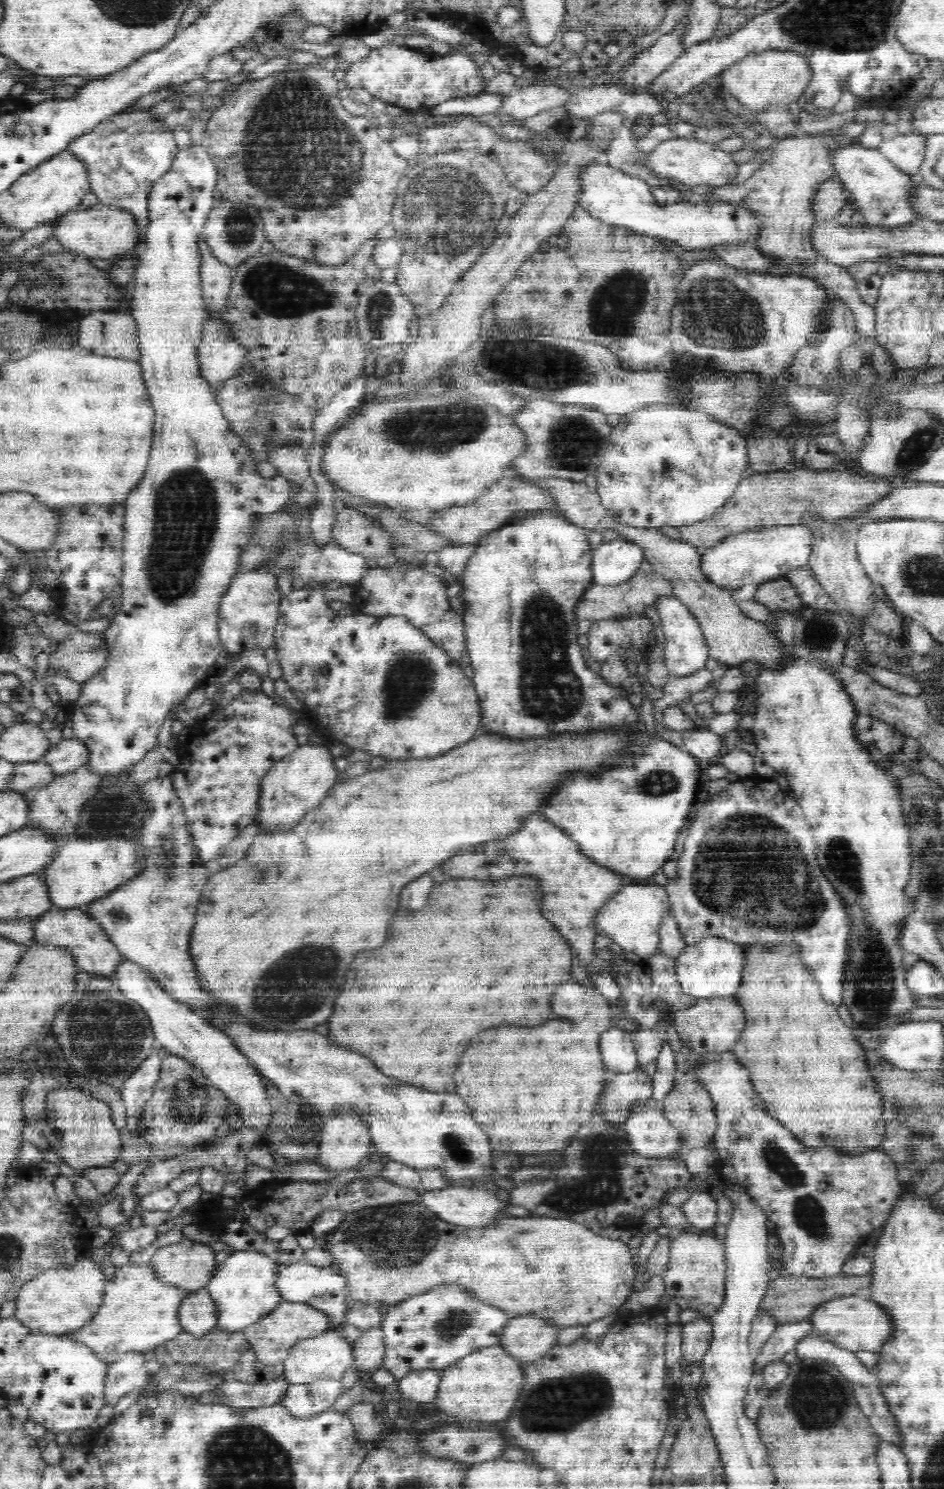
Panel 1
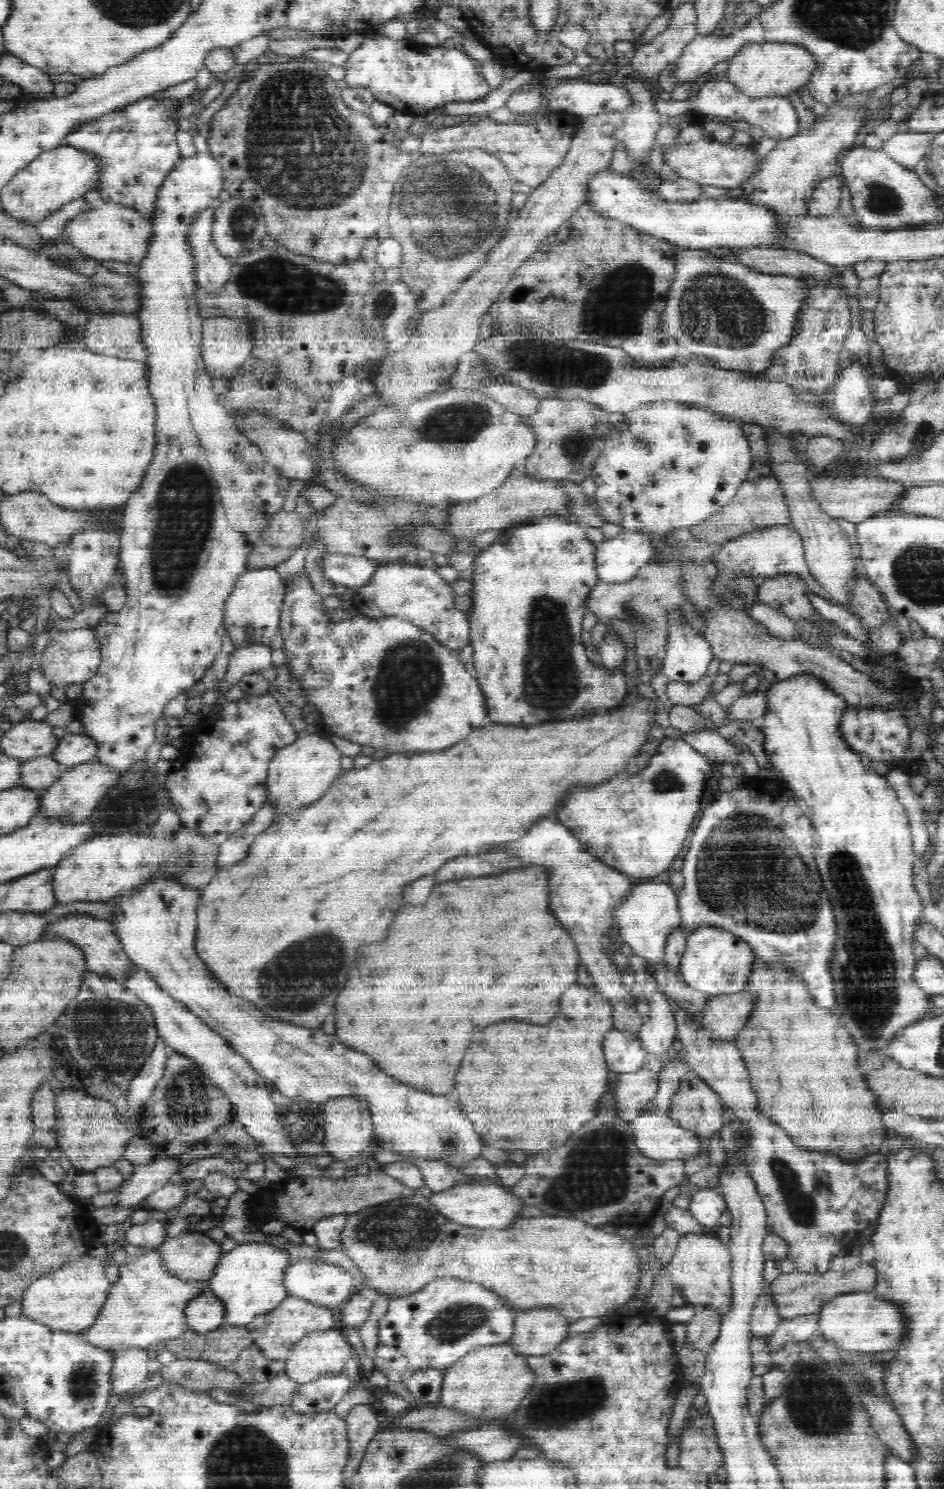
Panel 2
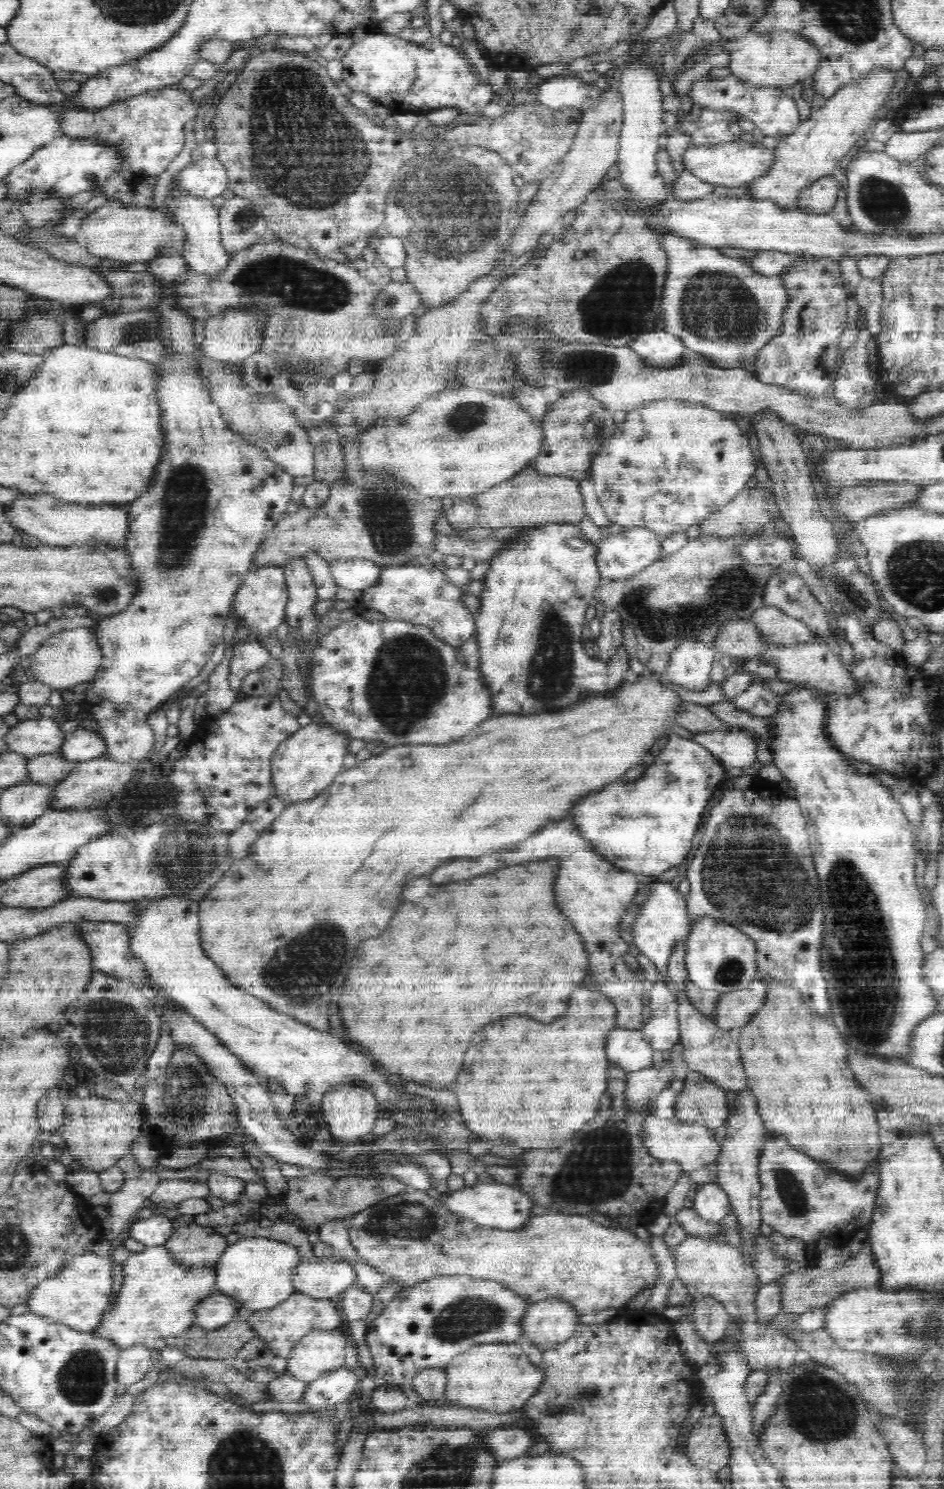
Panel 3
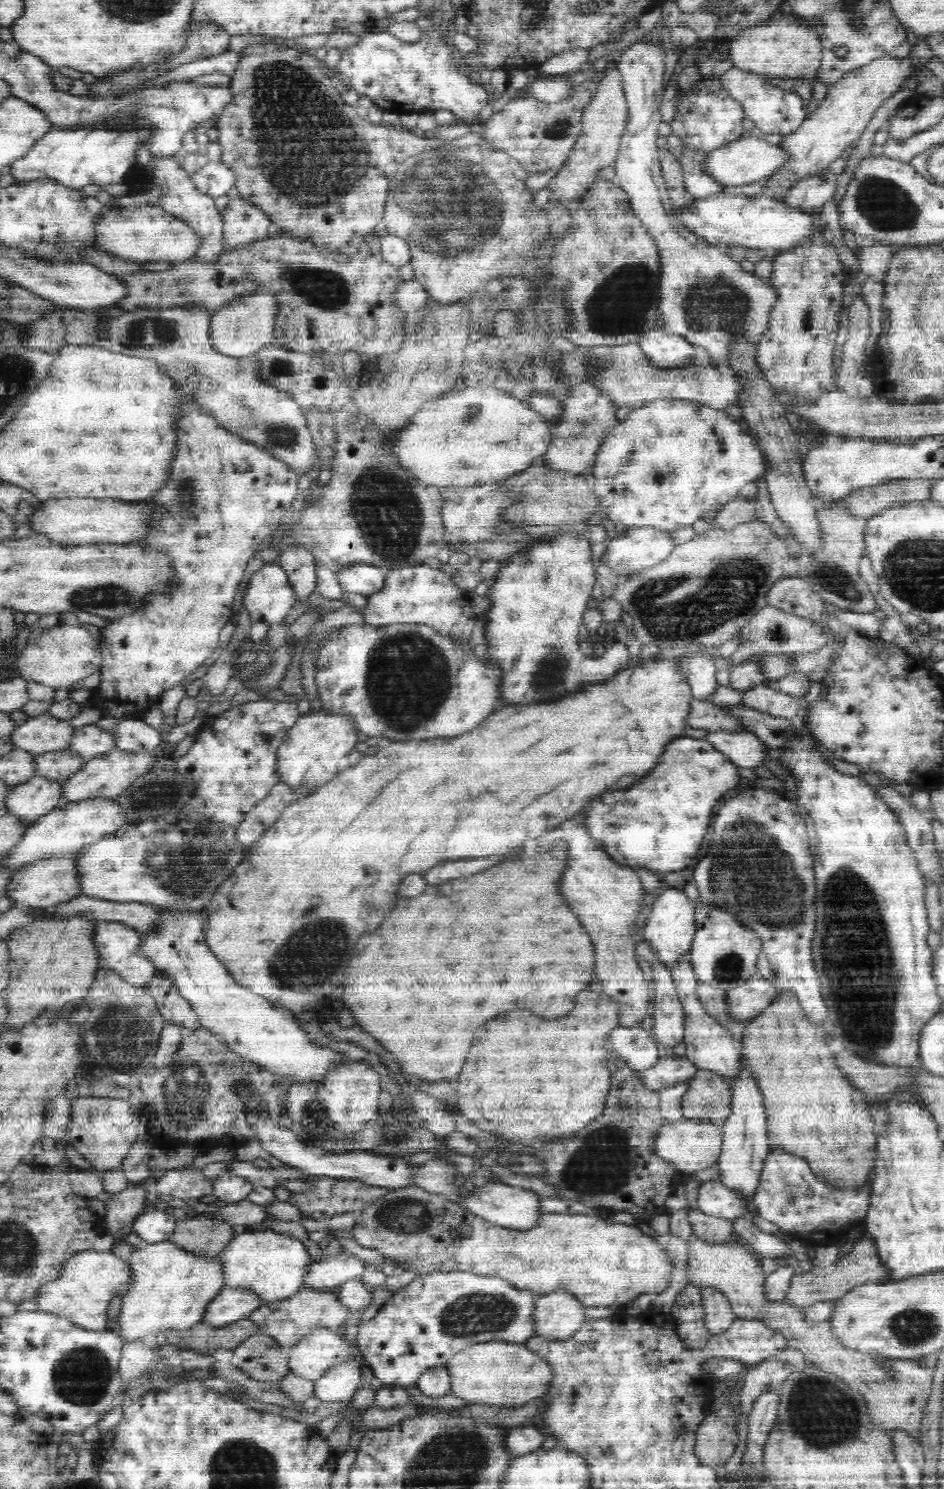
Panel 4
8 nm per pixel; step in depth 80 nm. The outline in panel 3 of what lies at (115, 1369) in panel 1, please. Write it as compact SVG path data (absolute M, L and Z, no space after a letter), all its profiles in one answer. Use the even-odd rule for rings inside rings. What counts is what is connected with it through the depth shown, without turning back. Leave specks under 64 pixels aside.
M138 1342L122 1349L117 1362L117 1381L122 1386L129 1386L144 1379L152 1364L150 1343Z

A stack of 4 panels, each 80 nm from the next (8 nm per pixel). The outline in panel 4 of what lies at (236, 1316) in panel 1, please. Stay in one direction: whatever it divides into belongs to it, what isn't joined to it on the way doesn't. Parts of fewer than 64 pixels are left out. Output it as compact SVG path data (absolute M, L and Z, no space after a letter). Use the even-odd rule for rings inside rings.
M270 1229L245 1230L233 1236L221 1254L225 1266L226 1286L257 1290L263 1296L264 1303L296 1294L305 1286L305 1276L317 1262L310 1256L302 1240Z

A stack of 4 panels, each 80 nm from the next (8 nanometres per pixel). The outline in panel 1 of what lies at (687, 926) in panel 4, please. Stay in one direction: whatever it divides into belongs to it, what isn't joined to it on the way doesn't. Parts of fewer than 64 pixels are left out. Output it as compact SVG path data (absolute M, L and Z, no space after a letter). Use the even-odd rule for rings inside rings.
M633 884L626 885L620 894L601 910L597 926L626 952L632 951L643 959L651 959L660 953L661 926L670 917L674 917L673 905L666 885Z

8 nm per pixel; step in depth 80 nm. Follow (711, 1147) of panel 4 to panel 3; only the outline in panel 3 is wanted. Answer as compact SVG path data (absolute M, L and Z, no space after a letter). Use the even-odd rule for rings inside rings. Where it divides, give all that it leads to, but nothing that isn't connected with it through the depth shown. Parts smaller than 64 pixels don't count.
M650 1118L646 1123L645 1145L649 1147L649 1153L658 1160L674 1161L682 1172L692 1172L692 1170L704 1170L713 1168L714 1161L719 1157L721 1147L716 1142L714 1128L704 1126L696 1122L681 1122L675 1120L664 1120L662 1118Z

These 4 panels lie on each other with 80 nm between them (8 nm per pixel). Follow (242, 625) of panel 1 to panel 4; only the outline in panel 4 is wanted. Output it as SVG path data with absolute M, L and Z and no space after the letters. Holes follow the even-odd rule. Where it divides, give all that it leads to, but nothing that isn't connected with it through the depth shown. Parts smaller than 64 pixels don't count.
M276 563L265 564L249 582L243 602L255 620L280 623L297 601L287 572Z

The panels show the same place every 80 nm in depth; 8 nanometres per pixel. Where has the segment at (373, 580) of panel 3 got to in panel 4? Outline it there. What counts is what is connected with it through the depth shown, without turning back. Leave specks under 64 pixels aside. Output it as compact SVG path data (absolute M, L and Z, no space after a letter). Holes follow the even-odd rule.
M358 564L338 573L337 577L346 591L368 598L385 589L387 573L384 569L372 565Z

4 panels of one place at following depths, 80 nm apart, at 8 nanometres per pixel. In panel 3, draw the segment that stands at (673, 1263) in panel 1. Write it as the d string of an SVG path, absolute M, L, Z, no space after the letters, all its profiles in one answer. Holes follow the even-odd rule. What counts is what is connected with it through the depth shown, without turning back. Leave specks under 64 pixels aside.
M688 1237L676 1248L675 1262L677 1276L695 1298L712 1294L725 1303L726 1310L734 1319L755 1318L760 1312L757 1296L762 1286L760 1274L754 1260L738 1246L731 1246L723 1240L704 1240Z

